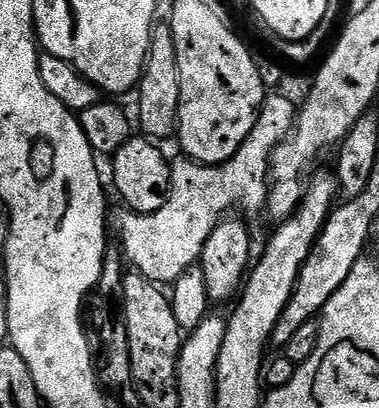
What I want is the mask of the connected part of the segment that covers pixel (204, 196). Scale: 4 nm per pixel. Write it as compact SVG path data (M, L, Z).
M268 94L263 100L259 118L255 121L251 135L240 145L239 152L232 159L218 165L204 165L186 157L179 157L179 160L174 160L171 163L171 196L167 198L167 204L161 209L157 209L157 213L149 213L148 215L127 213L127 216L123 219L121 251L126 262L128 264L135 263L134 270L138 274L153 280L157 284L174 284L175 280L181 277L181 273L185 273L190 267L196 266L202 260L205 241L213 233L221 217L231 213L226 213L226 211L240 207L243 211L262 212L266 208L269 198L269 160L275 148L283 142L292 127L292 100L288 99L286 95Z

